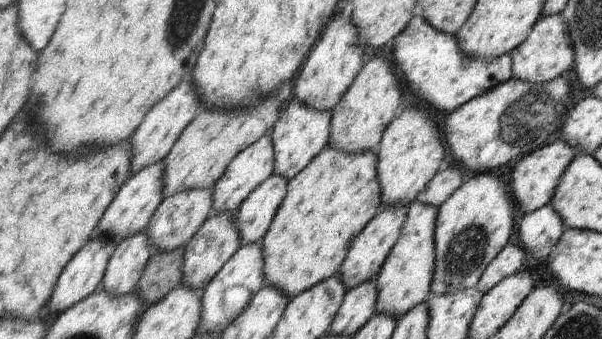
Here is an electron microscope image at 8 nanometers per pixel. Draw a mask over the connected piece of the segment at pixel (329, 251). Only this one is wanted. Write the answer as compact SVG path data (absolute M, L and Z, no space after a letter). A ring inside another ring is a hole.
M329 147L323 149L305 169L289 181L285 197L267 233L259 241L264 261L262 270L267 285L293 299L319 282L337 275L351 241L381 208L375 151L354 154Z

